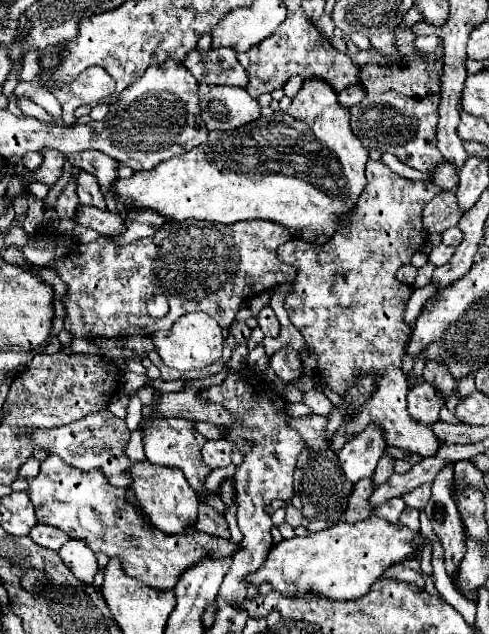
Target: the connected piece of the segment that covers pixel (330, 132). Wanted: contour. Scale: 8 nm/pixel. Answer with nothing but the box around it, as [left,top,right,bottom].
[114,78,368,246]

